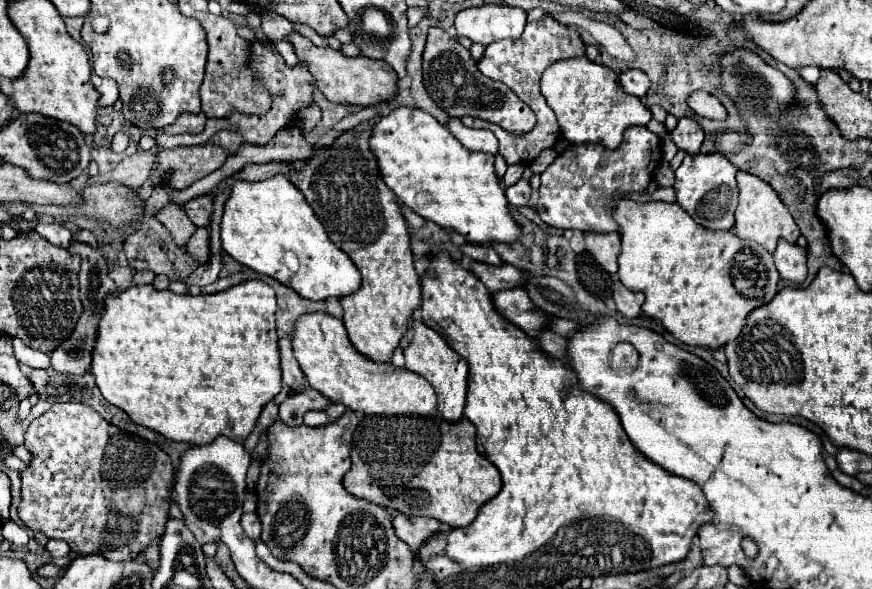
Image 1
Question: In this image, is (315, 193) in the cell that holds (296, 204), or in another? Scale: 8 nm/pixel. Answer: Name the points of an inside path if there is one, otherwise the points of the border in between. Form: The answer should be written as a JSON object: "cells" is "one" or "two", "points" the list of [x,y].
{"cells":"two","points":[[284,173],[296,187],[300,188],[308,205],[314,210],[316,217],[318,217],[324,229],[328,232]]}

